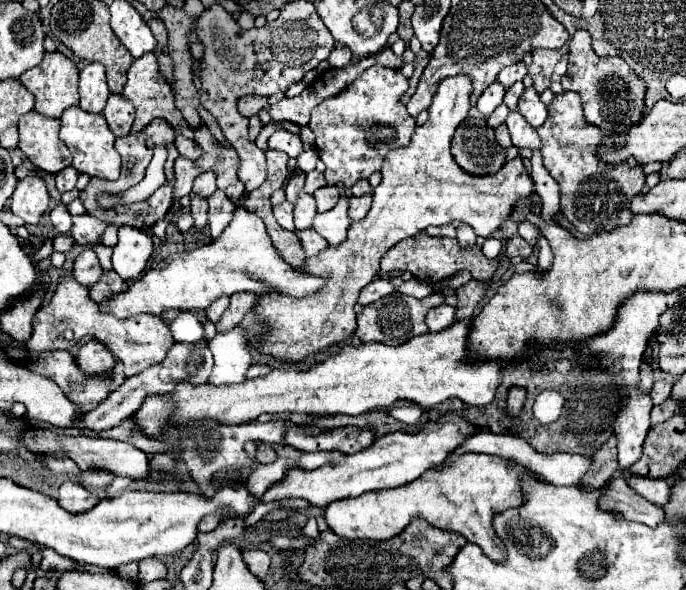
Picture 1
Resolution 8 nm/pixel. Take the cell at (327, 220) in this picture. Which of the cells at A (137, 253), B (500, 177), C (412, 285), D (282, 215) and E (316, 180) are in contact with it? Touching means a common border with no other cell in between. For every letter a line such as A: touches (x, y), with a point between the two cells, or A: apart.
A: apart
B: touches (344, 239)
C: apart
D: apart
E: apart

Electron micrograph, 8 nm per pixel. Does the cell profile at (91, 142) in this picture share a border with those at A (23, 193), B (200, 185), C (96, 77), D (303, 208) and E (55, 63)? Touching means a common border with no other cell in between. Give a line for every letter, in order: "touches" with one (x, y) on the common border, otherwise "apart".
A: apart
B: apart
C: touches (88, 111)
D: apart
E: touches (67, 107)

